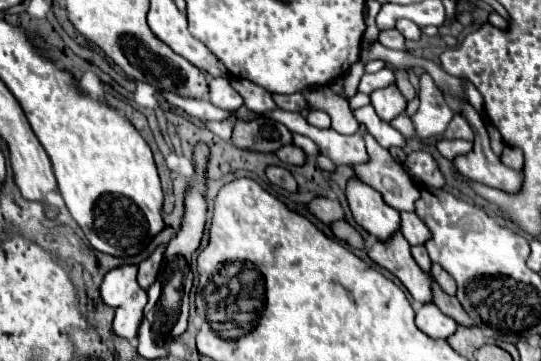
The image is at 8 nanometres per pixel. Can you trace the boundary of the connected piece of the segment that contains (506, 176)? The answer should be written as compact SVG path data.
M444 94L444 98L447 100L447 104L453 108L453 112L463 112L463 114L465 114L465 118L467 118L469 124L471 124L471 128L475 130L475 146L473 146L473 150L471 150L469 154L463 154L463 156L457 156L457 158L453 159L453 164L457 166L457 170L459 170L463 176L469 176L473 182L485 184L485 186L489 186L489 188L499 188L499 190L503 190L503 192L507 192L507 194L519 192L519 190L521 190L521 184L523 184L523 172L513 170L513 168L501 164L501 160L493 154L493 150L491 150L491 146L489 146L487 130L485 130L485 126L483 126L481 116L475 112L475 108L473 108L471 104L459 102L457 98L453 98L450 94Z

